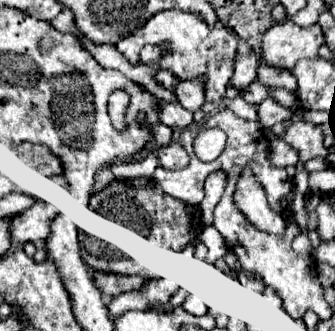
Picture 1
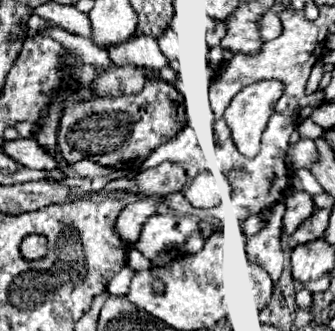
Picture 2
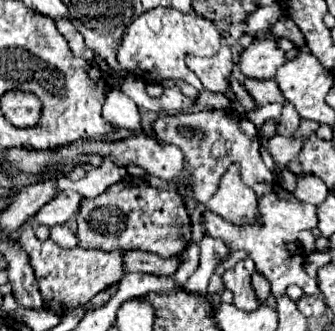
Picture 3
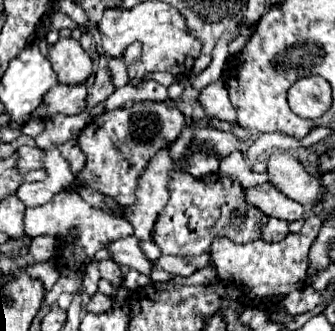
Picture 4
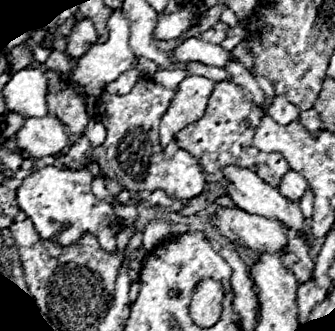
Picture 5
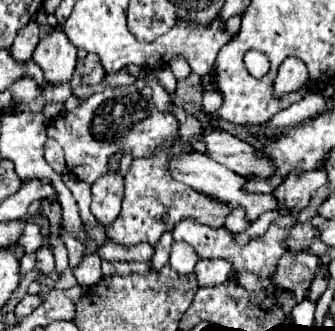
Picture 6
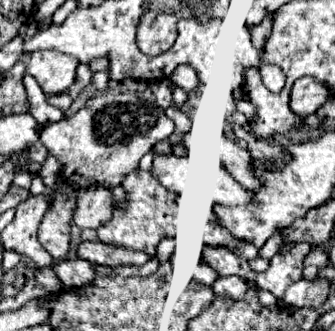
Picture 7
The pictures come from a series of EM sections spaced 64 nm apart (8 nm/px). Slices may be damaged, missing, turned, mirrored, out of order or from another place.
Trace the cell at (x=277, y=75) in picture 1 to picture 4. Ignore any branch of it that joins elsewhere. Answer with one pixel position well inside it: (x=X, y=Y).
(x=70, y=101)

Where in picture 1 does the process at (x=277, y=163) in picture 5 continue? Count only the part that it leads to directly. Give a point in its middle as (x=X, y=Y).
(x=132, y=216)

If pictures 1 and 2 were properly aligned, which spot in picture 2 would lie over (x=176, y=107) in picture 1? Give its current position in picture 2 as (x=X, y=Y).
(x=176, y=232)

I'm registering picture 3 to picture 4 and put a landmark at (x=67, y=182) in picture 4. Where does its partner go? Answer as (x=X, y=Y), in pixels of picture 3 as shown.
(x=272, y=178)

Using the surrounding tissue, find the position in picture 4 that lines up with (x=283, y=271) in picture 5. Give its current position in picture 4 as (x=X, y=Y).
(x=328, y=173)

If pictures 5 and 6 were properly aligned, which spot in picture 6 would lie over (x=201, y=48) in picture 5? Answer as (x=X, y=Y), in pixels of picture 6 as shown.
(x=80, y=236)

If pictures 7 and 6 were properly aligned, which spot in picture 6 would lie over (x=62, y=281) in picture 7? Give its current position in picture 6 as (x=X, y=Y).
(x=75, y=281)

